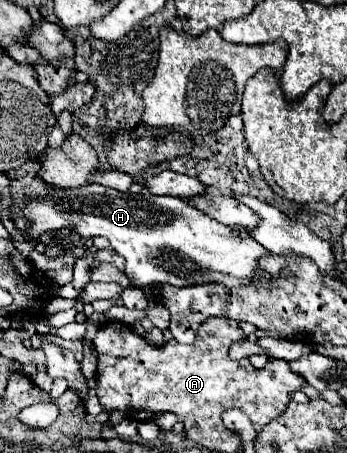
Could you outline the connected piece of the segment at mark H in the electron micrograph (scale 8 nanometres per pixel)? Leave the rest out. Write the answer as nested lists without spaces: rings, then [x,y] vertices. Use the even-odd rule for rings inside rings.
[[[84,185],[76,189],[52,189],[46,197],[28,197],[28,203],[22,209],[22,215],[28,219],[28,227],[20,233],[34,243],[40,243],[40,237],[48,231],[70,229],[80,239],[92,239],[96,235],[106,237],[116,253],[126,259],[126,273],[132,279],[134,287],[146,287],[152,283],[170,283],[174,287],[188,287],[198,283],[222,283],[226,287],[238,287],[250,283],[258,271],[258,259],[268,251],[256,243],[252,237],[240,239],[232,233],[230,227],[214,221],[212,217],[190,207],[184,199],[178,197],[158,197],[150,193],[120,193],[104,185]]]

